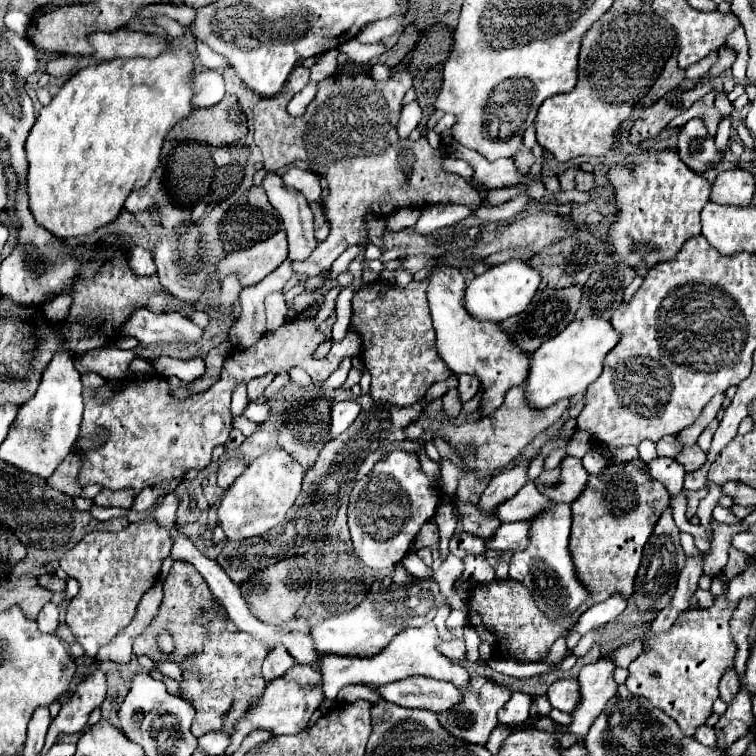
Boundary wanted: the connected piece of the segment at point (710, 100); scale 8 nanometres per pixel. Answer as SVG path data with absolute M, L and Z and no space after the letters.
M713 89L706 96L696 101L691 108L685 110L685 112L682 112L679 116L675 117L669 123L668 128L676 128L677 126L681 127L690 119L700 117L703 119L709 135L715 137L719 123L722 120L718 109L716 109L714 105L717 94L718 92Z

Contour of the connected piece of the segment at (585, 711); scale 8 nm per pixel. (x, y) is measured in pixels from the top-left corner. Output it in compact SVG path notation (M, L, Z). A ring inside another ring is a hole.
M599 658L595 664L587 664L581 668L581 702L579 708L573 712L573 722L569 724L571 734L585 738L593 720L617 694L617 682L613 678L615 668L617 666L611 658Z

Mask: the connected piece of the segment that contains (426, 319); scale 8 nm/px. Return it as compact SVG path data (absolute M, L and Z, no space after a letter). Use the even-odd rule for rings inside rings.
M427 278L421 282L413 280L405 288L377 280L373 284L365 284L351 300L353 316L349 330L361 338L361 360L371 374L369 394L375 402L411 406L419 402L435 382L451 376L449 366L441 356L437 356L427 286Z

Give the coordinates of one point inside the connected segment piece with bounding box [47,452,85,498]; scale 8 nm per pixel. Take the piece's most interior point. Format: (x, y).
(64, 478)

